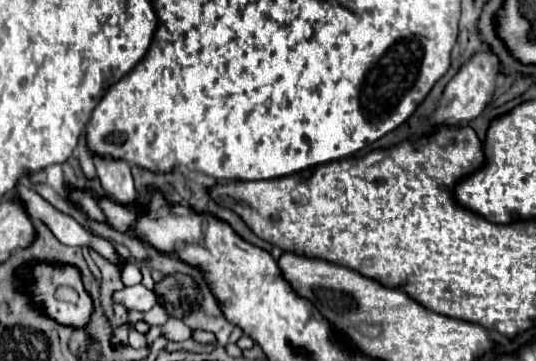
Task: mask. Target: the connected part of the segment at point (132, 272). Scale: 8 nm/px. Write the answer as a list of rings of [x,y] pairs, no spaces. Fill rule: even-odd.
[[[126,261],[124,271],[122,271],[122,283],[124,283],[124,285],[136,285],[136,283],[140,283],[140,279],[142,279],[142,275],[140,275],[138,265]]]

